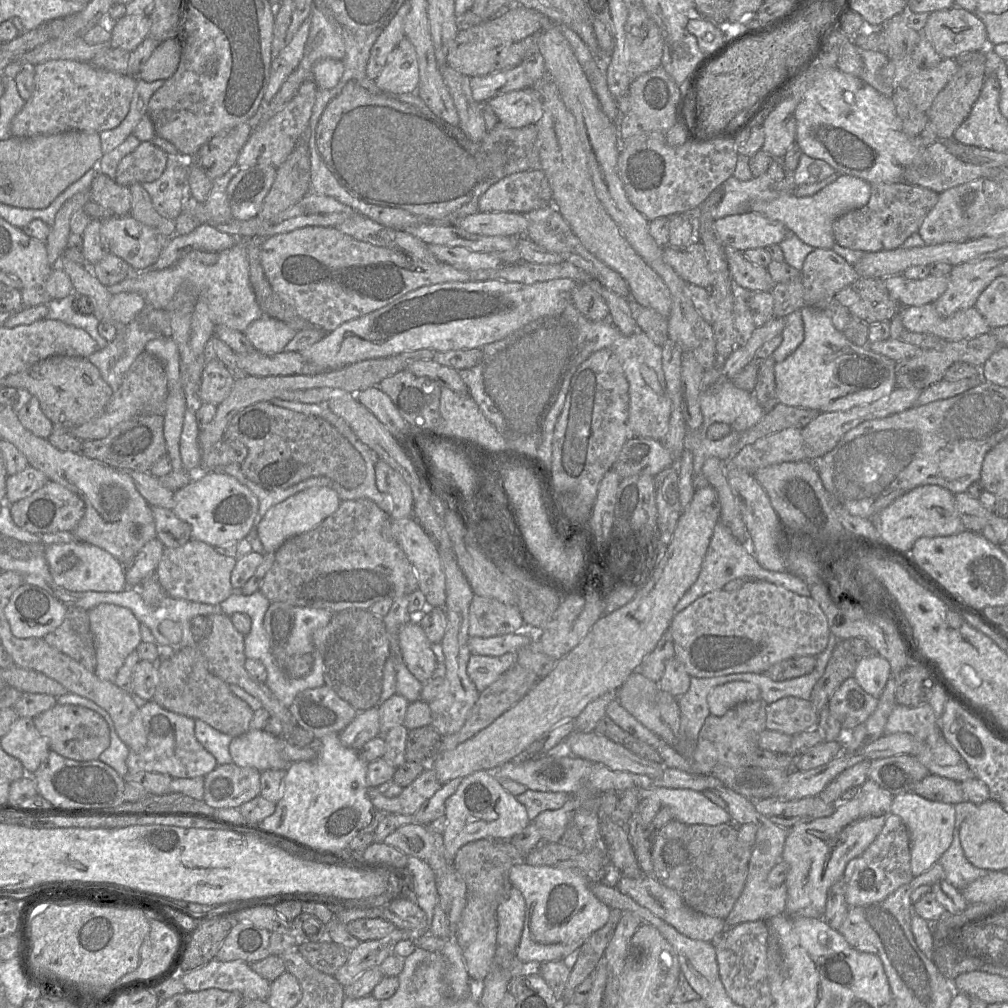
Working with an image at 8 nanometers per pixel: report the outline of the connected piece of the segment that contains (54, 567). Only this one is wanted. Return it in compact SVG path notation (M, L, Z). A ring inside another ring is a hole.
M85 542L49 544L45 558L55 584L74 592L121 592L127 588L125 566L107 551Z

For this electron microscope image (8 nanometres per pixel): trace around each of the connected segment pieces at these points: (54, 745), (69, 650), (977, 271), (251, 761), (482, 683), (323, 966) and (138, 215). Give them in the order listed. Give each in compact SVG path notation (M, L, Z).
M56 704L51 709L33 718L37 731L43 736L50 750L74 761L97 760L110 745L110 731L105 719L86 707L71 704Z
M67 606L60 626L43 637L51 647L71 657L88 671L96 669L96 651L88 611Z
M985 258L953 266L946 291L934 302L937 312L949 317L974 307L979 295L1001 275L1003 260Z
M264 729L249 730L233 737L229 752L237 766L255 768L260 772L268 769L288 770L293 763L282 757L281 740Z
M516 653L501 656L472 654L467 665L467 674L478 692L483 692L516 662Z
M328 939L320 942L300 941L297 950L317 970L334 975L348 960L351 949Z
M134 183L129 188L132 196L130 210L132 218L158 230L165 236L172 237L176 234L175 221L164 218L156 211L150 195L140 183Z

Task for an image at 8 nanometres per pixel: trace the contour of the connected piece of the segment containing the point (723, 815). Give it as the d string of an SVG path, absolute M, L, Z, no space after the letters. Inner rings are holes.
M655 787L642 792L642 798L652 797L670 809L673 819L696 825L716 826L731 821L729 812L711 802L703 793L691 789Z

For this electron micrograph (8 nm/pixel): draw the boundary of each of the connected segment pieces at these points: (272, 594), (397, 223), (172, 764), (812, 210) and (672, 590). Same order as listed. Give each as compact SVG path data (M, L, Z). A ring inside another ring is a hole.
M358 499L342 501L337 511L327 517L316 528L298 536L294 536L284 542L284 544L275 552L275 561L266 573L262 581L260 591L270 601L270 603L283 602L293 607L325 609L331 611L332 613L338 613L348 609L369 610L373 604L380 600L385 598L394 599L401 596L410 595L417 589L418 579L415 570L397 541L392 537L391 518L373 501L369 499Z
M341 77L340 81L332 89L320 89L317 93L316 103L313 109L308 130L305 133L305 143L309 148L310 159L310 192L330 196L337 201L351 207L356 213L360 213L373 221L395 230L403 230L409 226L432 224L439 225L444 217L455 212L463 204L469 202L474 195L478 198L493 184L500 181L499 170L504 168L508 175L529 171L539 167L539 152L537 141L537 127L535 124L522 128L510 128L498 122L496 126L486 132L484 138L479 142L471 141L460 126L452 126L434 114L421 112L413 105L403 103L394 96L384 93L372 93L355 80L346 81Z
M153 700L147 701L140 713L147 743L142 752L129 751L126 759L129 773L146 771L167 774L172 778L194 778L204 777L218 766L215 757L196 739L193 718L168 711Z
M841 175L834 182L811 196L798 197L793 192L784 193L772 200L754 200L749 203L749 212L758 212L764 216L782 222L788 231L797 235L804 243L814 248L833 249L835 238L833 235L834 221L850 210L865 206L871 196L871 186L861 178L851 175Z
M710 484L697 489L678 520L669 545L657 547L657 563L649 581L639 587L636 595L626 605L610 614L603 614L582 641L558 660L553 670L540 679L515 706L472 738L452 750L438 753L431 762L427 763L434 769L438 781L443 785L452 779L464 778L476 771L495 771L507 762L518 761L523 756L523 752L554 725L574 720L590 702L617 690L642 664L644 658L654 650L665 631L669 629L675 606L698 578L714 528L720 521L720 513L721 505L716 490Z

